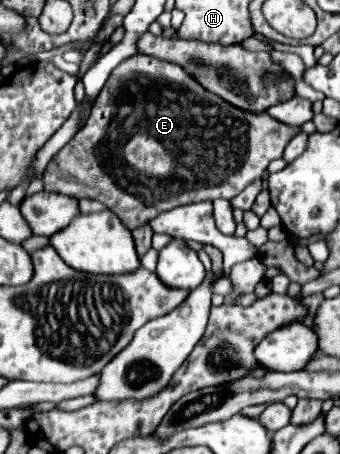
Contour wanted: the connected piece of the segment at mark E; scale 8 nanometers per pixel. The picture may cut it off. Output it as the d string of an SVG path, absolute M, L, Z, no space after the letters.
M134 54L132 58L126 58L124 62L120 62L112 70L110 78L106 80L102 92L98 94L98 98L94 102L94 108L92 108L92 114L90 114L86 126L82 130L78 130L76 136L48 162L48 168L46 168L44 176L42 176L44 190L58 192L58 194L66 194L66 196L72 196L72 198L94 198L94 200L100 200L104 206L108 206L122 220L122 224L126 228L134 230L138 226L148 224L148 220L152 220L160 212L172 210L176 206L184 206L184 204L192 204L192 202L204 202L204 200L210 200L212 202L216 198L232 200L248 184L252 184L256 178L262 178L262 174L266 172L268 164L284 154L284 148L286 148L288 140L292 140L292 136L296 136L298 132L300 132L300 128L292 128L292 126L280 124L278 120L270 118L268 114L250 114L250 112L244 112L244 110L240 110L240 108L224 102L220 96L204 90L178 64L170 64L170 62L164 62L164 60L146 56L146 54Z

